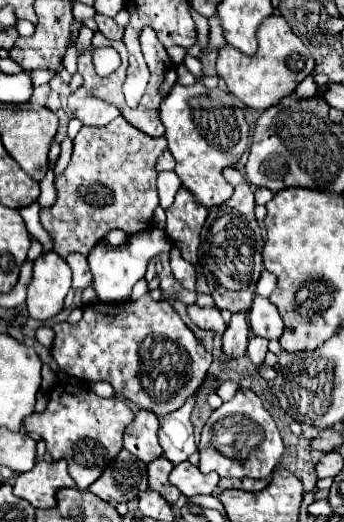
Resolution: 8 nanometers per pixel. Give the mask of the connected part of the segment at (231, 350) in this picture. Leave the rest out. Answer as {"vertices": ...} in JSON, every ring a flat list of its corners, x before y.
{"vertices":[[247,311,235,313,227,325,227,331,223,335,223,351,227,357,241,357,247,351,247,341,249,341,249,319]]}

